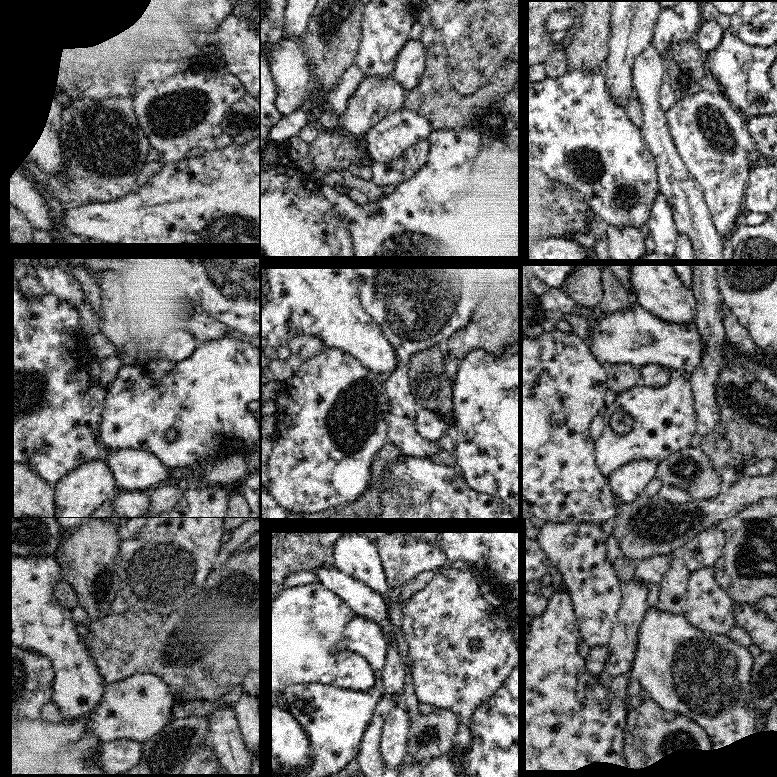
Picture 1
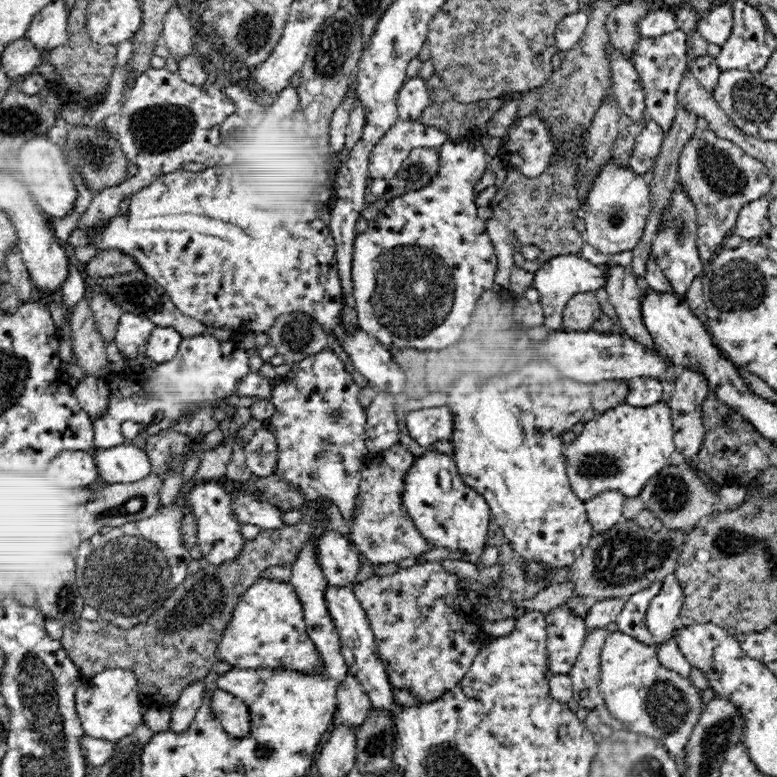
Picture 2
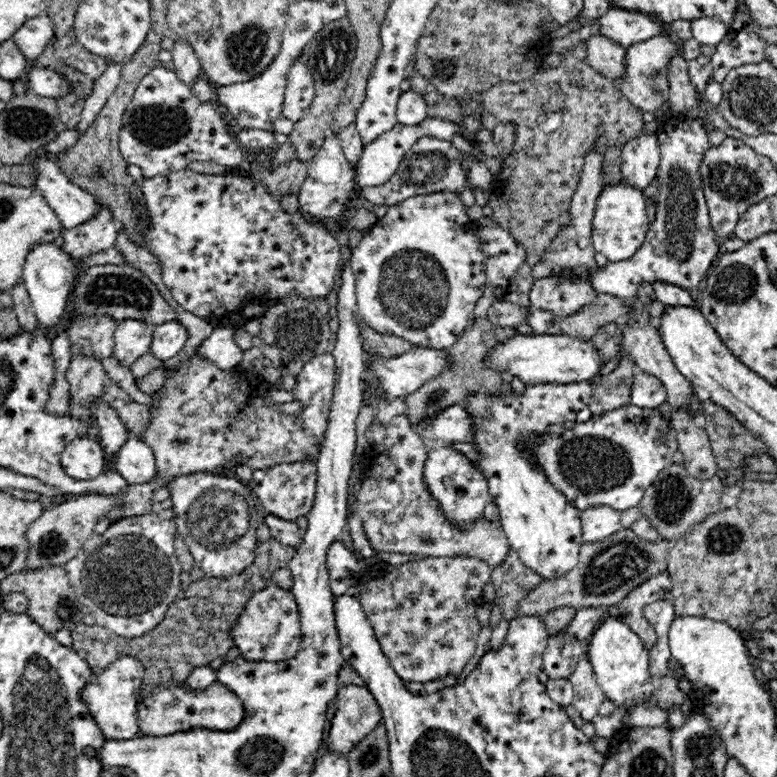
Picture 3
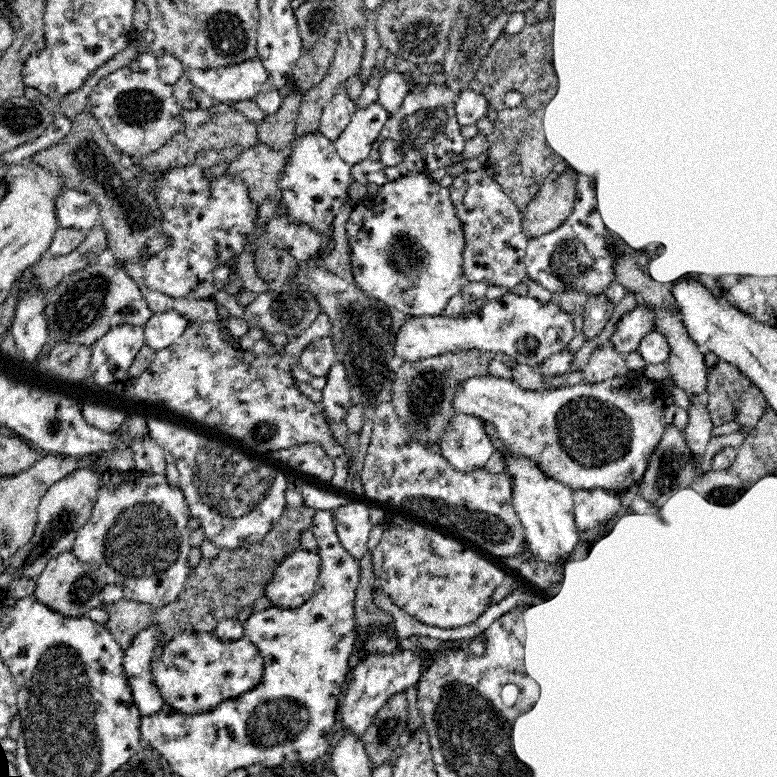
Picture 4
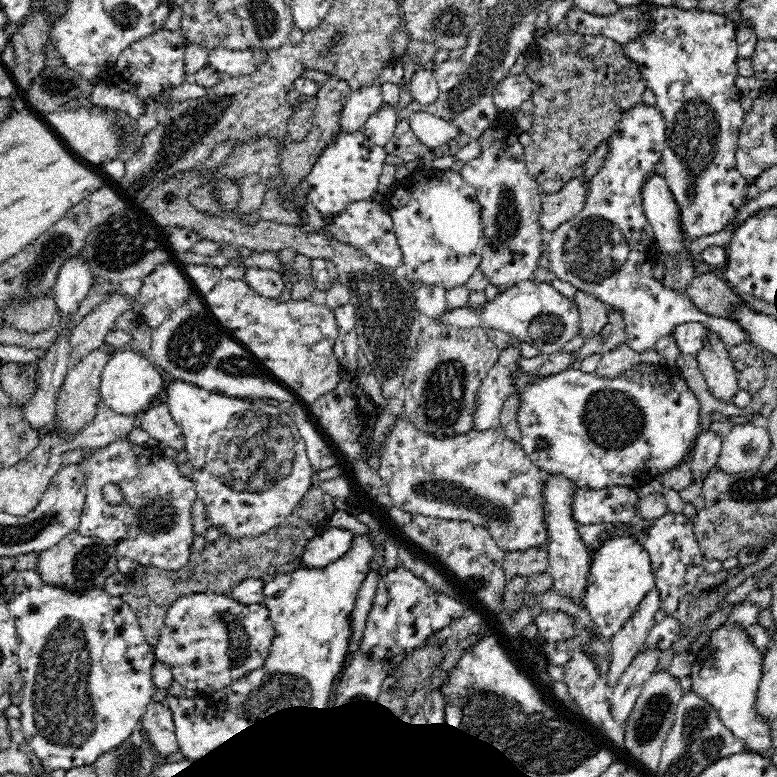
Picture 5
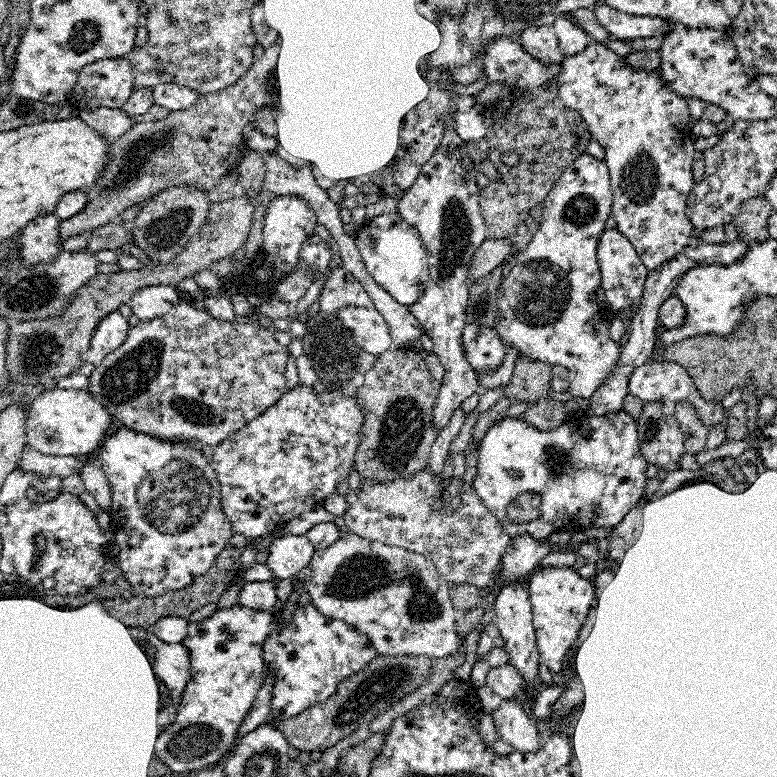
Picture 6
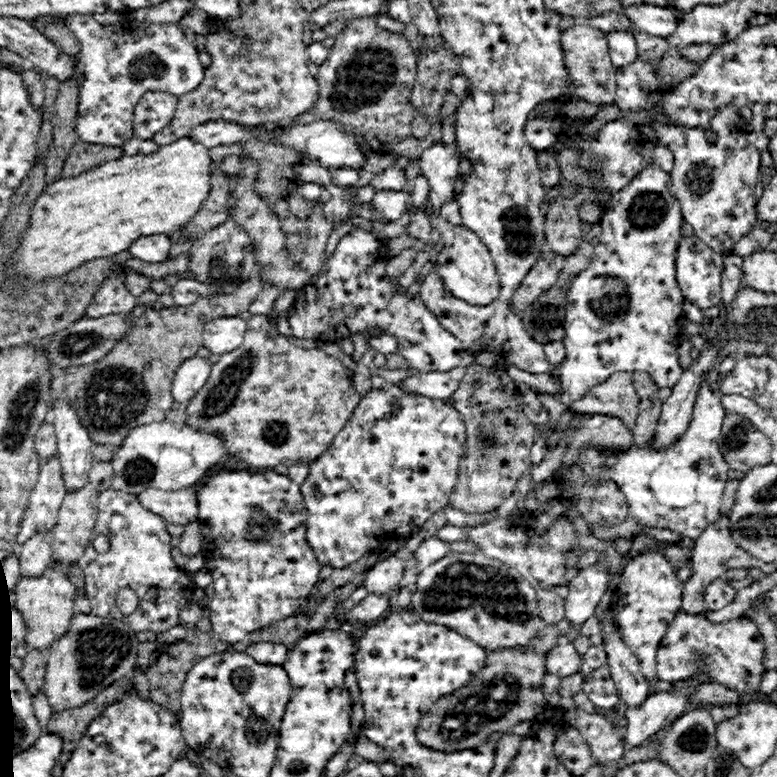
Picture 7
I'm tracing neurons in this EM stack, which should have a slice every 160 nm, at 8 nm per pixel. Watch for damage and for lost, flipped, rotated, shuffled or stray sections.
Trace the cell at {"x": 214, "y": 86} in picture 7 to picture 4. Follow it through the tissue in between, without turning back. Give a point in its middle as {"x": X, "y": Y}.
{"x": 207, "y": 10}

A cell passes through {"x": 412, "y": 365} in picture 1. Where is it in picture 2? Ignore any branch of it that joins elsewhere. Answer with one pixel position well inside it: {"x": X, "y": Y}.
{"x": 414, "y": 363}

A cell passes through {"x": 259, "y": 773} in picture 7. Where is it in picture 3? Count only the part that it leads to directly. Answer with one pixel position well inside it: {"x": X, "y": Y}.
{"x": 170, "y": 709}

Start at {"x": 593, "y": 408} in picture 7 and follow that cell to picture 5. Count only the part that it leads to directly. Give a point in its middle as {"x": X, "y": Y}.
{"x": 594, "y": 313}

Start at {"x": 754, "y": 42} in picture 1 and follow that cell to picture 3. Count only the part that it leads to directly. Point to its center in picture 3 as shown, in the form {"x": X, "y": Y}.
{"x": 743, "y": 47}

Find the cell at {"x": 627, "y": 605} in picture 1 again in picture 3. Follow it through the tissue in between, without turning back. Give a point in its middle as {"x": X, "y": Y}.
{"x": 589, "y": 696}

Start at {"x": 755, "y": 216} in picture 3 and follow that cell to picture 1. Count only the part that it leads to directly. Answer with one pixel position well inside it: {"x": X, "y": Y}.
{"x": 776, "y": 144}

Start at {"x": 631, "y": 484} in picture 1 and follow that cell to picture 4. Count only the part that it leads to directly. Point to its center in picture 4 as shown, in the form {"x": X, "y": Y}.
{"x": 592, "y": 507}

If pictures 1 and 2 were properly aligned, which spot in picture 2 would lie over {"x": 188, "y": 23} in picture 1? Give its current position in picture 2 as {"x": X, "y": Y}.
{"x": 185, "y": 39}

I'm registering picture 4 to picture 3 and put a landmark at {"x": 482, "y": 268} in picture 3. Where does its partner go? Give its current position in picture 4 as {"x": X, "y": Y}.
{"x": 472, "y": 234}

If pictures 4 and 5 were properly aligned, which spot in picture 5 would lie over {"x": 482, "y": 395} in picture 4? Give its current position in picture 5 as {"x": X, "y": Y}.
{"x": 499, "y": 377}

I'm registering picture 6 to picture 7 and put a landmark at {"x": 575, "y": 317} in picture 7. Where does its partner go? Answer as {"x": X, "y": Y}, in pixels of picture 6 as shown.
{"x": 502, "y": 310}

